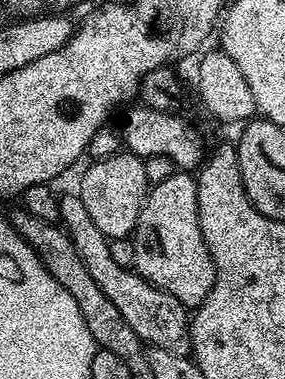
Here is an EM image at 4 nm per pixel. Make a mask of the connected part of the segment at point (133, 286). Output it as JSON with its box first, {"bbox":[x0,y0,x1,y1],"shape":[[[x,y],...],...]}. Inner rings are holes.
{"bbox":[59,194,189,353],"shape":[[[78,194],[63,195],[59,200],[59,223],[64,231],[71,236],[73,245],[77,253],[81,253],[81,259],[85,261],[85,267],[93,276],[93,281],[101,288],[101,293],[117,305],[121,312],[121,317],[137,333],[137,337],[142,339],[144,344],[169,349],[179,353],[188,346],[189,343],[189,311],[184,307],[177,297],[165,293],[160,287],[155,287],[139,275],[138,271],[130,267],[117,265],[113,261],[111,245],[106,235],[103,235],[93,225],[93,217],[89,217],[85,205],[79,200]]]}

